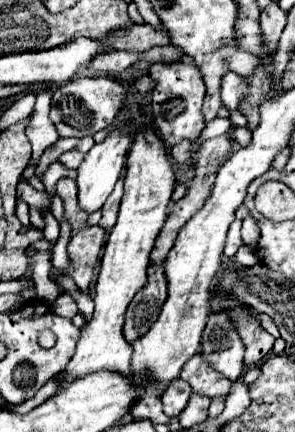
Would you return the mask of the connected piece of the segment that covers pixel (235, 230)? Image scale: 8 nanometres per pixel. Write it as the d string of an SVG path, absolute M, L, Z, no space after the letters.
M233 220L233 222L231 222L231 226L229 226L229 234L227 234L225 248L223 248L223 254L225 254L227 258L233 258L233 256L235 256L235 252L243 246L239 230L241 230L241 220Z

